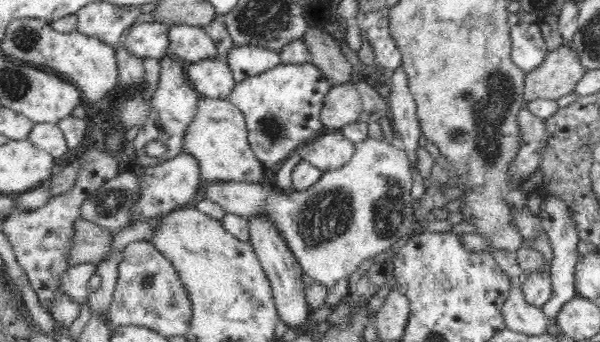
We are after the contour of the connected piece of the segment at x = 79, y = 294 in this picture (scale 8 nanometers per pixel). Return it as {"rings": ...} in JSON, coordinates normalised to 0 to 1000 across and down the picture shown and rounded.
{"rings":[[[122,775],[100,807],[102,848],[118,880],[143,889],[148,865],[153,865],[158,848],[150,845],[148,825],[150,813],[160,810],[160,775]]]}

